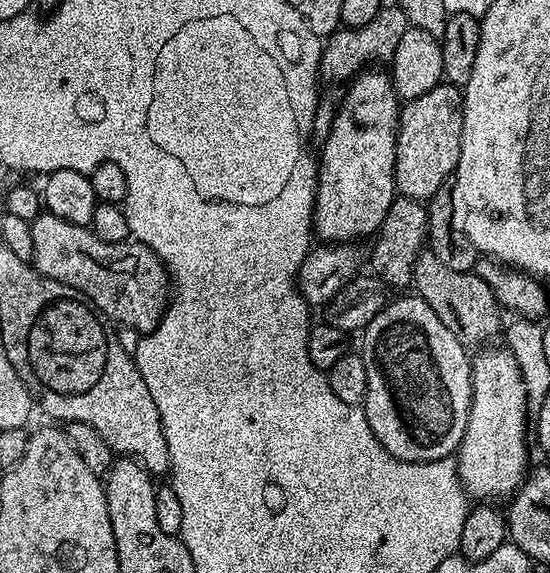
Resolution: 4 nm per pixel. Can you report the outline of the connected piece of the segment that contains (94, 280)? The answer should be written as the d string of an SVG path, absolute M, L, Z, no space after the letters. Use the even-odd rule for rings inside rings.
M46 210L40 211L39 217L30 221L30 225L33 246L30 263L42 276L53 278L53 282L61 282L65 286L73 286L73 290L77 290L85 299L91 301L108 321L123 328L132 328L140 334L146 334L159 324L173 289L167 275L167 267L159 261L159 255L152 248L138 242L107 244L97 238L90 227L65 222L65 218L57 218Z

